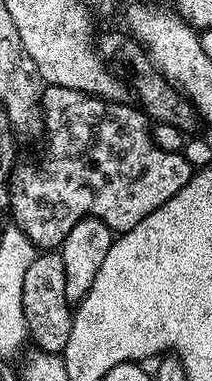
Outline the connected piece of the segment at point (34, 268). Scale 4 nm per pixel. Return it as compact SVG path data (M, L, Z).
M47 249L36 254L25 273L21 297L30 342L35 342L40 352L62 353L69 342L69 329L73 329L73 305L65 297L65 261L58 250Z

